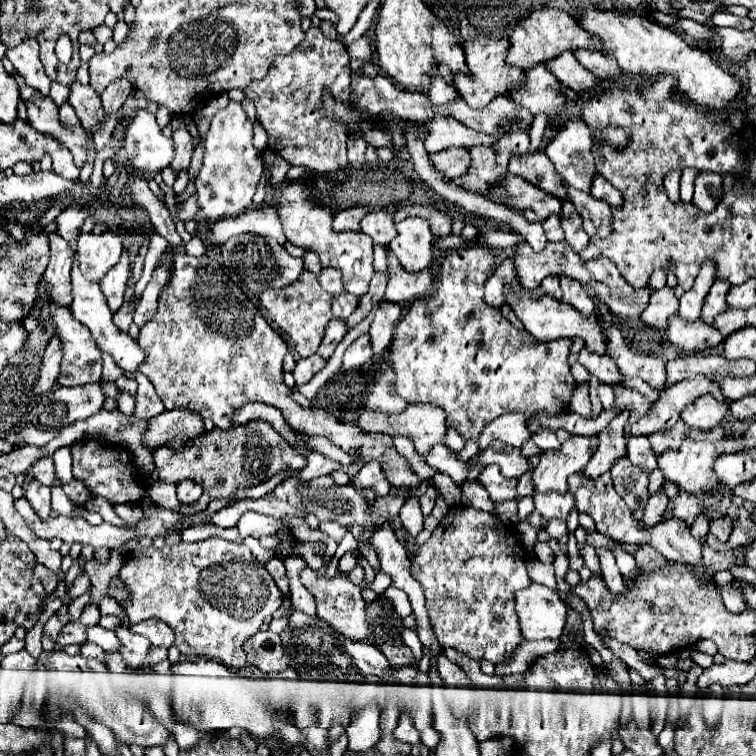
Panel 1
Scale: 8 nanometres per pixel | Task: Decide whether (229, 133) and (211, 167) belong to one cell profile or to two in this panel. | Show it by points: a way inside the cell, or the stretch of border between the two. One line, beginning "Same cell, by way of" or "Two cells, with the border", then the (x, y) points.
Same cell, by way of (222, 150)

